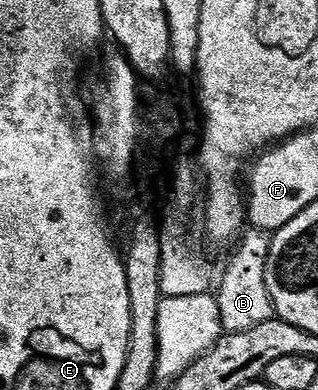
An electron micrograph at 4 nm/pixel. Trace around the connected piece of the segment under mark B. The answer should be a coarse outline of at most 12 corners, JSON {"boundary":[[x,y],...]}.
{"boundary":[[251,229],[217,289],[224,332],[274,318],[272,234]]}

